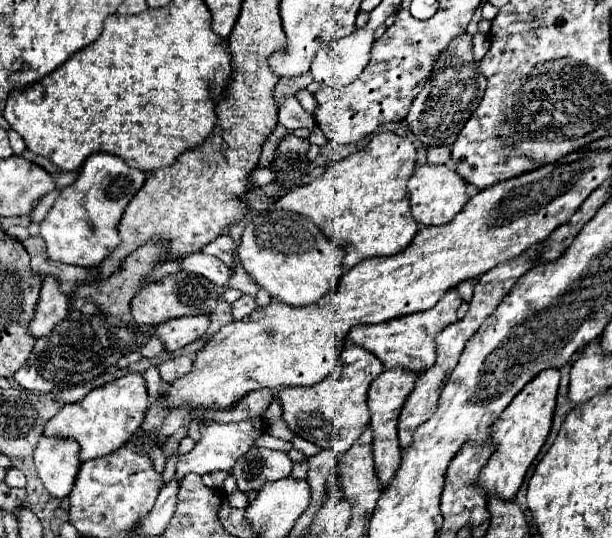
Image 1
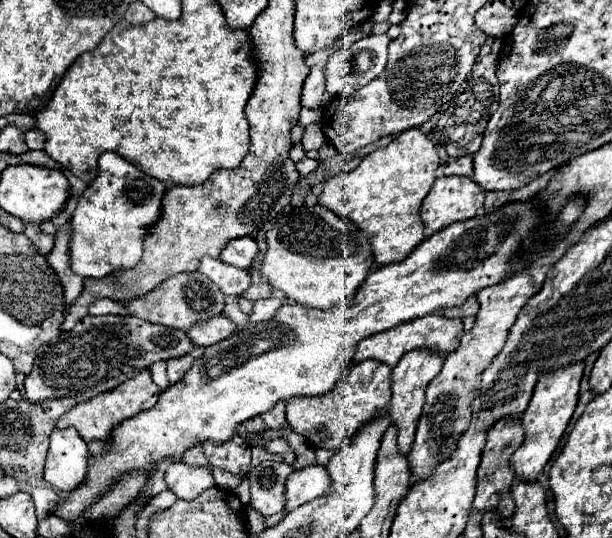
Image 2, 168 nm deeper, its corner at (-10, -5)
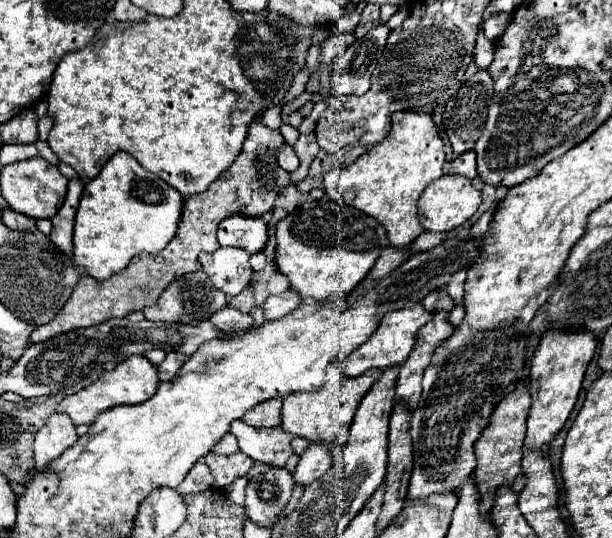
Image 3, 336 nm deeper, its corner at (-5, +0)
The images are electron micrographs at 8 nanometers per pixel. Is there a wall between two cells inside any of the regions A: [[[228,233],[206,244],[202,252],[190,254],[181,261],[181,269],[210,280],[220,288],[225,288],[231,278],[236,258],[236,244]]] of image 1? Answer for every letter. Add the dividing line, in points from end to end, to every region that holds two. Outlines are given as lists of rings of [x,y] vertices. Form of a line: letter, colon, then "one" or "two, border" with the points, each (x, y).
A: two, border (202, 251), (217, 257), (231, 269)

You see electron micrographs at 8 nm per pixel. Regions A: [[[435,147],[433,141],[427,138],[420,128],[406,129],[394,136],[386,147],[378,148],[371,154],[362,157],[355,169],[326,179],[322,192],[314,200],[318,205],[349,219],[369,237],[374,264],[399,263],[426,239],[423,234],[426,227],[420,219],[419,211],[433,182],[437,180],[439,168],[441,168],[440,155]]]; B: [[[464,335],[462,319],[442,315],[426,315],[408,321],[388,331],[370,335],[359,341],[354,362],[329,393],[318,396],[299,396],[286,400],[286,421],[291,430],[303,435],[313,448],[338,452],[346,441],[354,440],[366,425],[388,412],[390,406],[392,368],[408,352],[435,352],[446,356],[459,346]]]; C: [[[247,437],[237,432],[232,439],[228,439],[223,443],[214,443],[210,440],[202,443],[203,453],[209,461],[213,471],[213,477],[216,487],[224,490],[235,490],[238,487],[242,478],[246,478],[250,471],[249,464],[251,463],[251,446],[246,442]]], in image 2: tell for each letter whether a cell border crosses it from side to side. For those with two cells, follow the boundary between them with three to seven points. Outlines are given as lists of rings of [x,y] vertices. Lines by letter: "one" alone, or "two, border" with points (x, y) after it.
A: one
B: two, border (353, 363), (371, 358), (380, 360), (392, 367)
C: two, border (212, 468), (218, 467), (242, 477)

